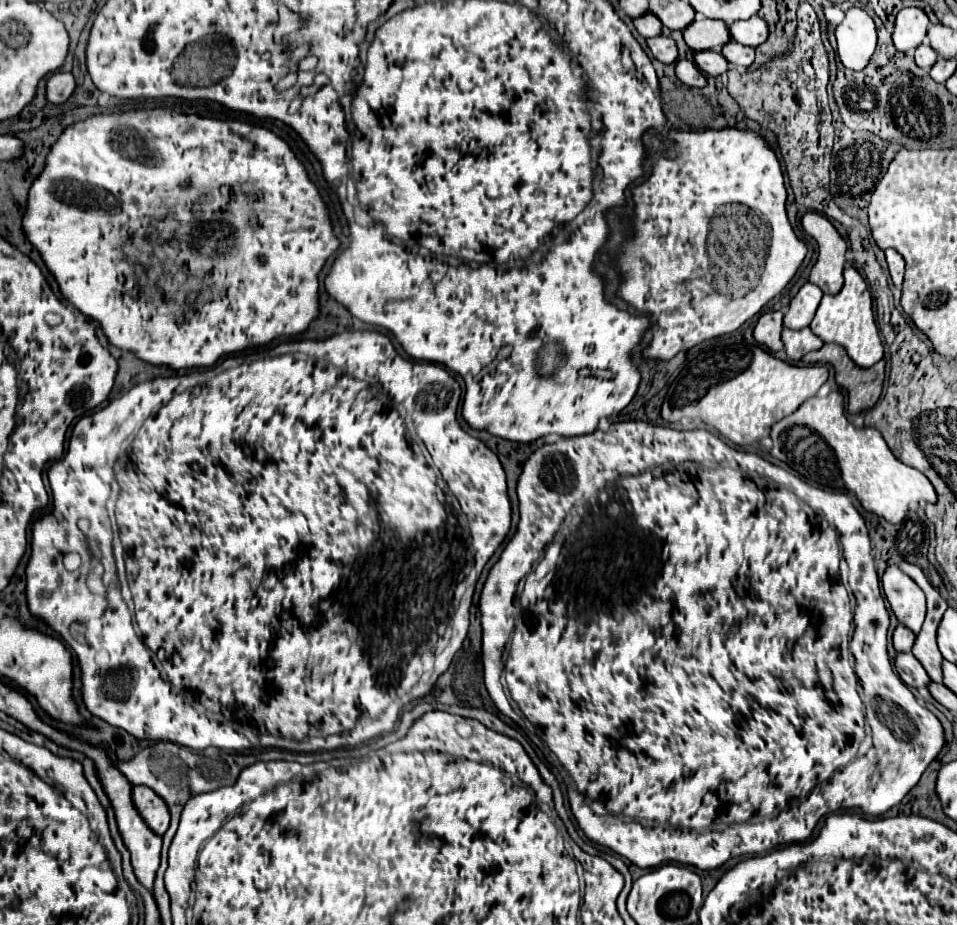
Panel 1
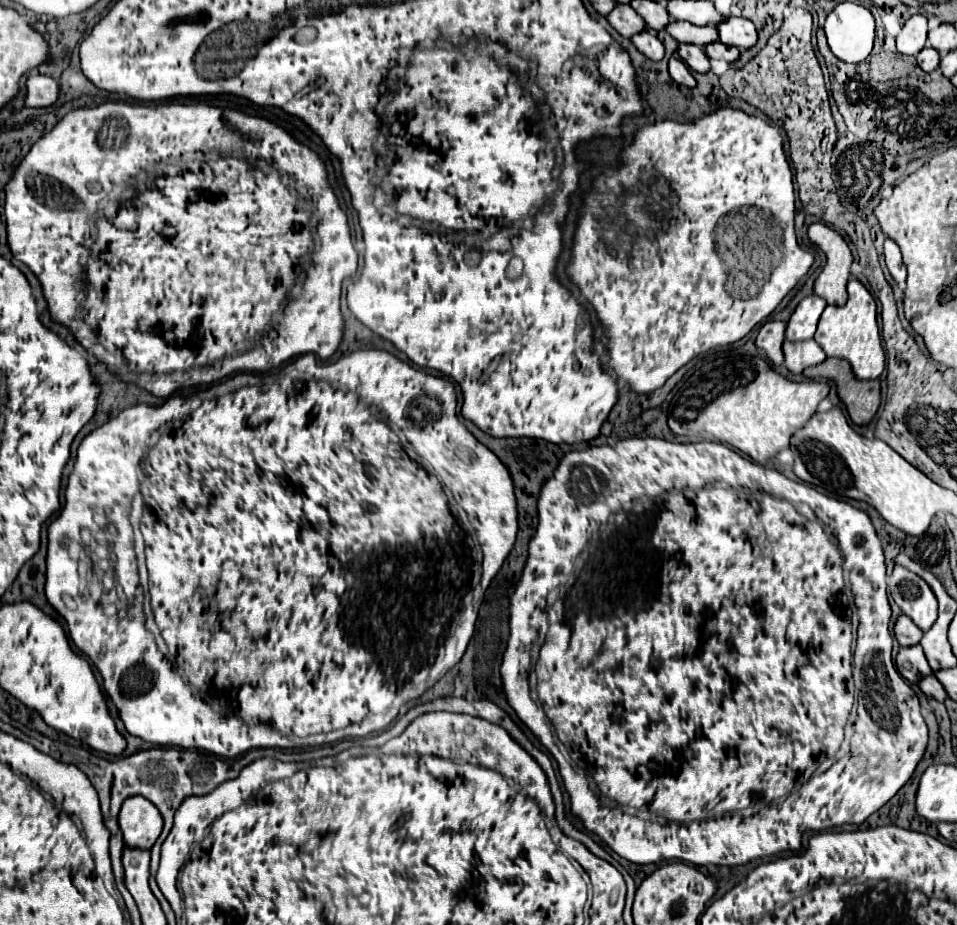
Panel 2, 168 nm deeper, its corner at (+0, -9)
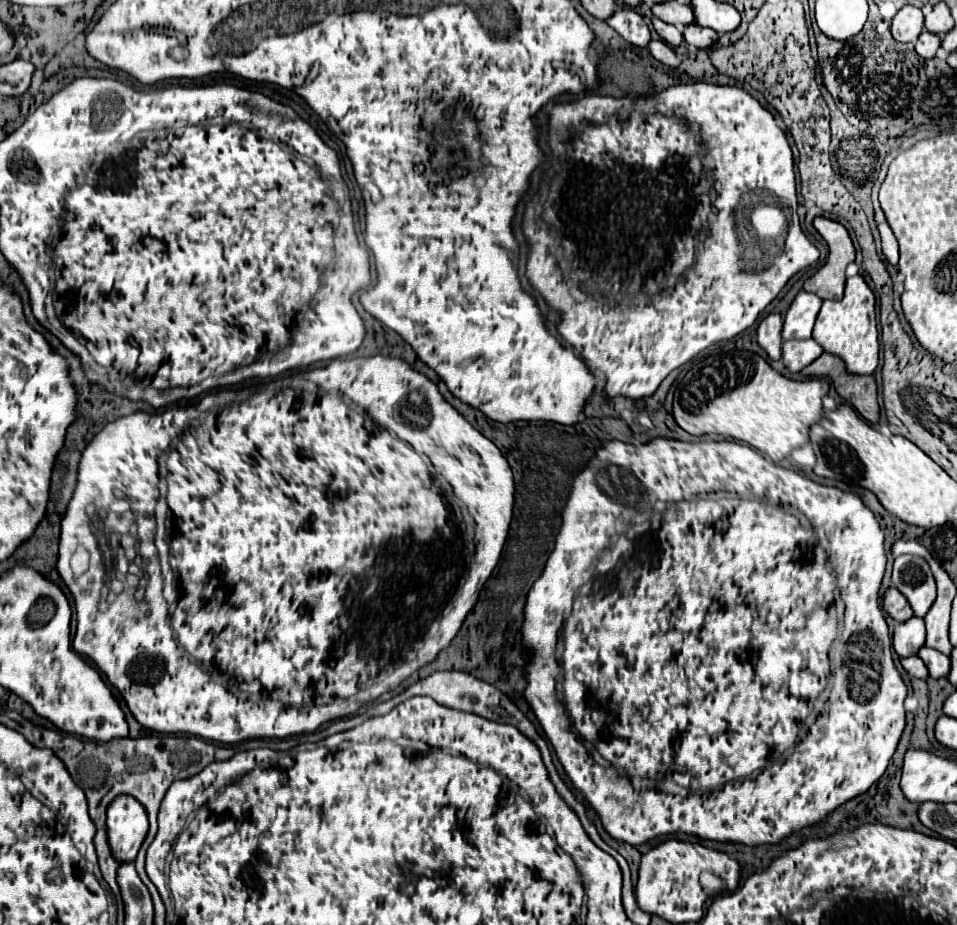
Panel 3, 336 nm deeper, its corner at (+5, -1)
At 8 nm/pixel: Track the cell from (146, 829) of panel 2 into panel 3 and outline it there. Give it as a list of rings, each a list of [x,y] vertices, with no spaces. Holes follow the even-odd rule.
[[[119,795],[107,809],[107,841],[119,863],[131,863],[147,835],[149,821],[143,805],[127,795]]]

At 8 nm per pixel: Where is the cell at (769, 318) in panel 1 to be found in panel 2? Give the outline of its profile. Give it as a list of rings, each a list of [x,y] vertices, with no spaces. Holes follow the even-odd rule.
[[[766,321],[756,337],[756,347],[766,353],[766,357],[774,363],[780,365],[784,361],[782,355],[782,341],[784,341],[784,321]]]

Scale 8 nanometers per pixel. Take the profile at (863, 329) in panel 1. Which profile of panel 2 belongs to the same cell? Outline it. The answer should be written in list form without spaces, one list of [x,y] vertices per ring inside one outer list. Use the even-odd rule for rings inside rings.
[[[850,277],[848,281],[846,305],[842,307],[828,305],[824,309],[814,339],[828,357],[846,359],[852,365],[854,375],[858,379],[876,379],[884,371],[886,357],[884,357],[878,323],[876,323],[876,303],[874,303],[874,297],[868,293],[868,289],[856,277]]]

